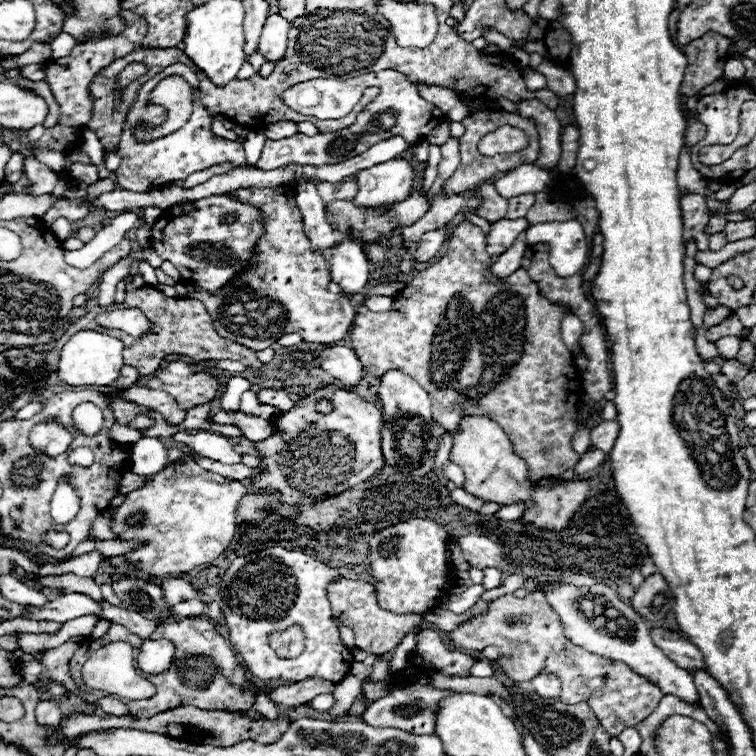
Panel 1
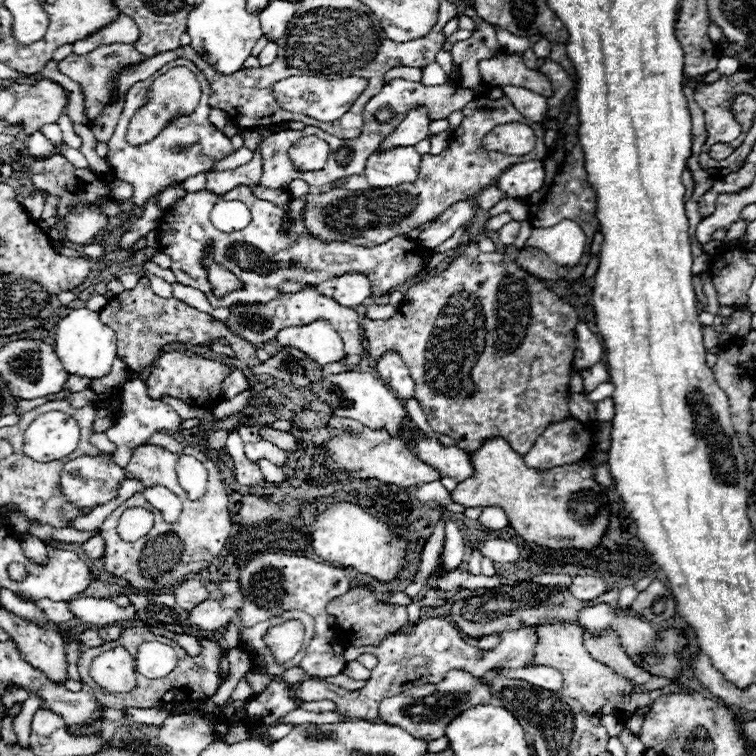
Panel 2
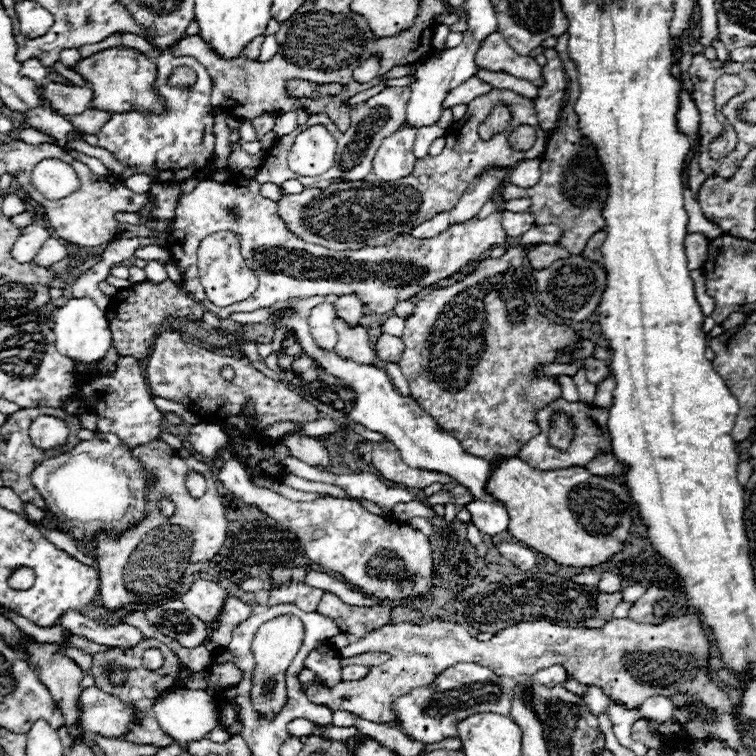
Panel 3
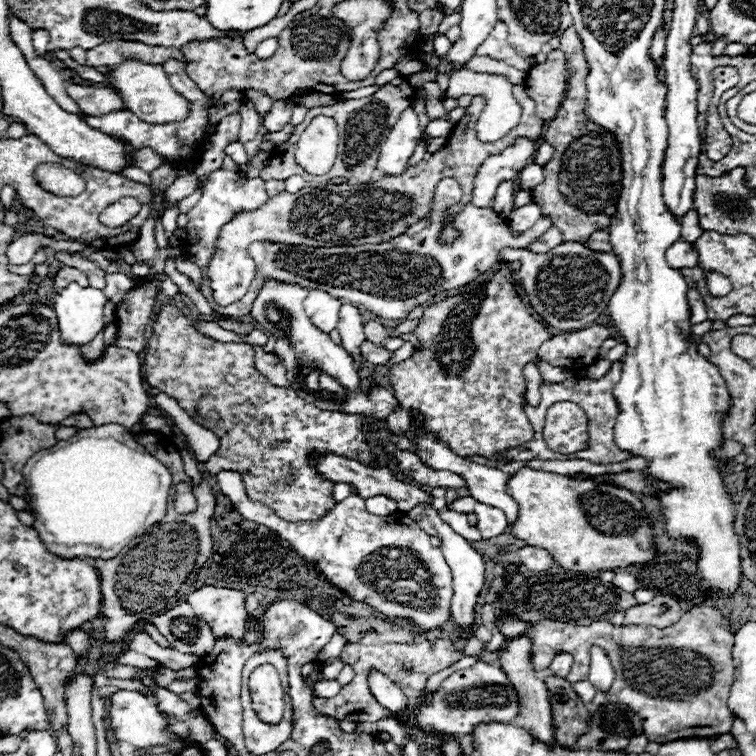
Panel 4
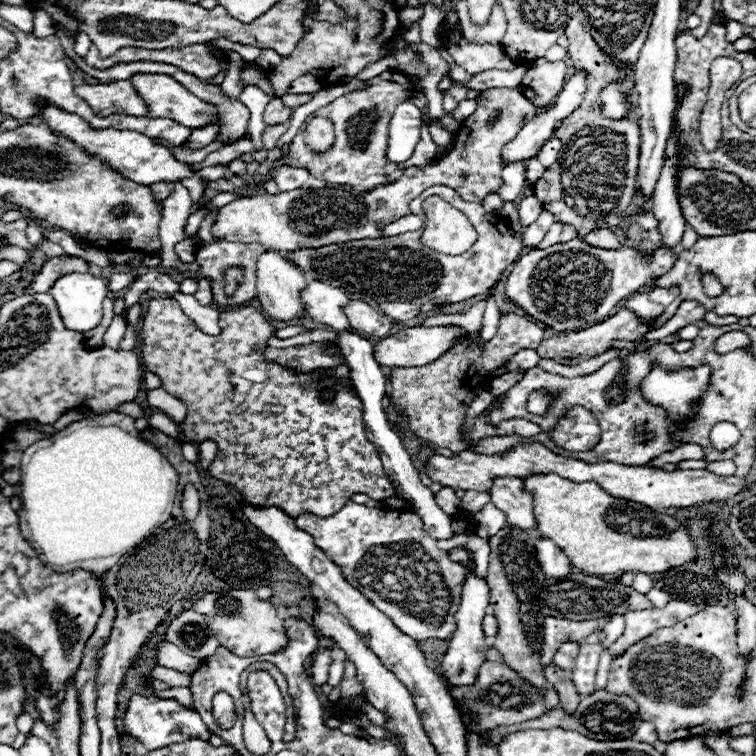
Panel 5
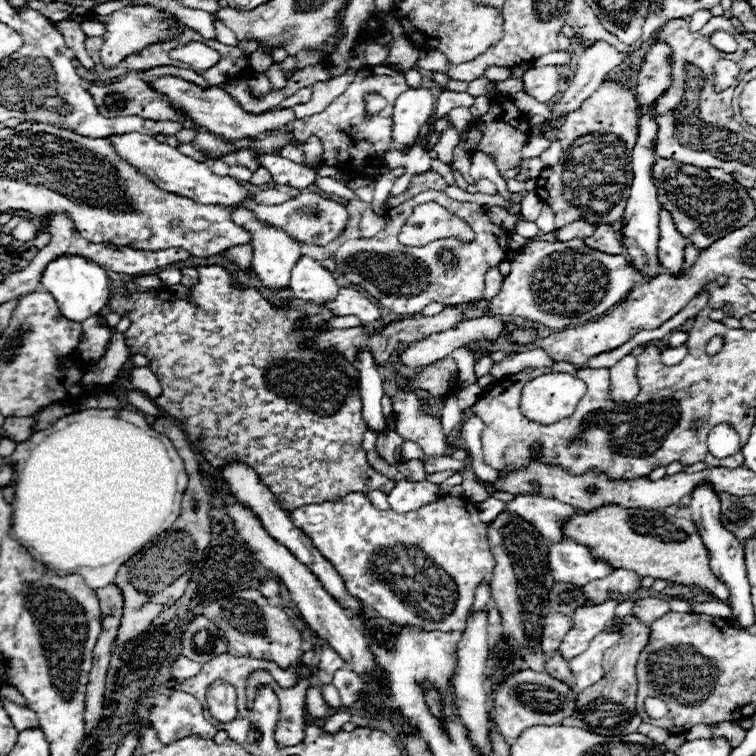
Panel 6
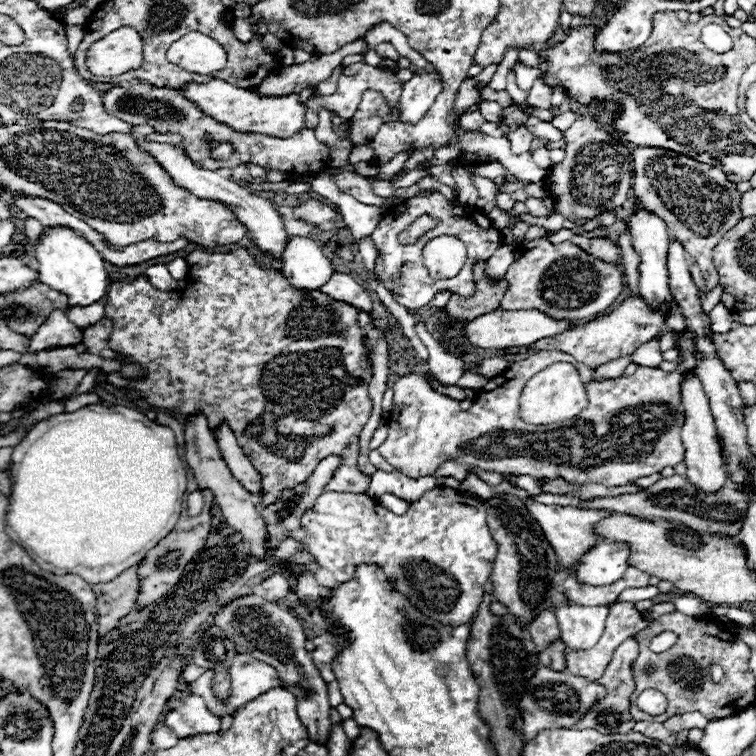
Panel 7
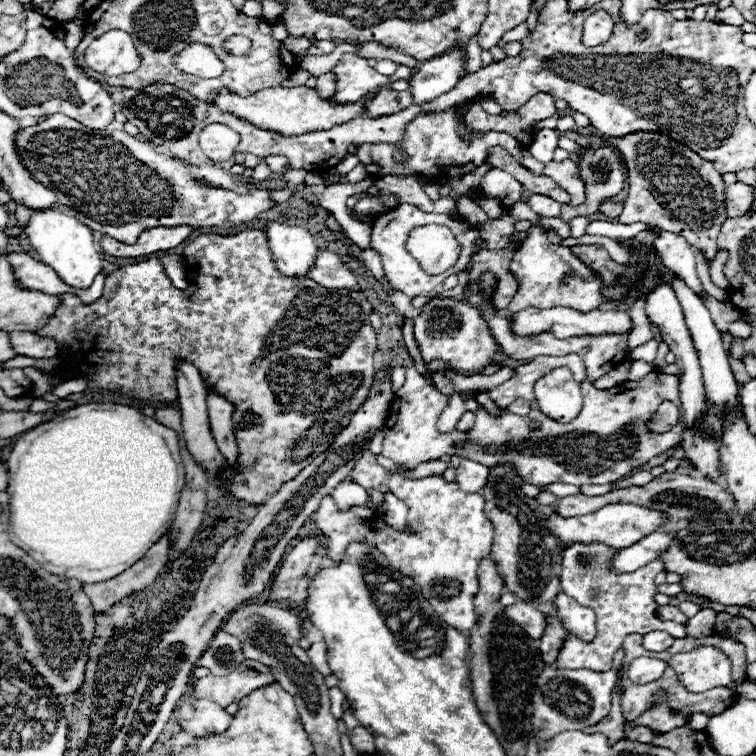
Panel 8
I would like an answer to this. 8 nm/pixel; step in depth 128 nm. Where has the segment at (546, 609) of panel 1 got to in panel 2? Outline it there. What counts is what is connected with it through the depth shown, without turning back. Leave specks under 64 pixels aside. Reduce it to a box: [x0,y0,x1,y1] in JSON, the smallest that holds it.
[534,624,650,718]

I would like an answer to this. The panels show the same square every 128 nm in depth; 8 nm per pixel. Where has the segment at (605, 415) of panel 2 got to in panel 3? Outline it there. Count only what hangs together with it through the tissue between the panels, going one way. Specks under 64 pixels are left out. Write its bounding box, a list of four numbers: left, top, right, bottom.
[594,374,614,406]

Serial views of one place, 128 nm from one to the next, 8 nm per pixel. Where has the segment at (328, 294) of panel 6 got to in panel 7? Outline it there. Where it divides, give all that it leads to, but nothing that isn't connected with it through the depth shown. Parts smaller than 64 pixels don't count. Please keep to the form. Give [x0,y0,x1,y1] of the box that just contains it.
[280,236,332,288]

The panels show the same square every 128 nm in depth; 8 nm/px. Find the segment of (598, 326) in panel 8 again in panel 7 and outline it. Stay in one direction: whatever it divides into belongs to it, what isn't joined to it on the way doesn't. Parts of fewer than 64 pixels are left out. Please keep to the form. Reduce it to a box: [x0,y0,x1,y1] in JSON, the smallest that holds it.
[462,310,574,350]

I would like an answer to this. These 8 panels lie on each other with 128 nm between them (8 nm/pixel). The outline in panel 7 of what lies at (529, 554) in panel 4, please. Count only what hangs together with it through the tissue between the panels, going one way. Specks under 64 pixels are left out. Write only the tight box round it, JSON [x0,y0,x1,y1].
[578,542,630,584]

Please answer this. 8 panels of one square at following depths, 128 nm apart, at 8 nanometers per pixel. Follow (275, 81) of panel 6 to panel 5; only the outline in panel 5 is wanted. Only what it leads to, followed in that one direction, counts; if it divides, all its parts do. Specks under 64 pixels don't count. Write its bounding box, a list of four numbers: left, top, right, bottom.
[280,94,314,108]

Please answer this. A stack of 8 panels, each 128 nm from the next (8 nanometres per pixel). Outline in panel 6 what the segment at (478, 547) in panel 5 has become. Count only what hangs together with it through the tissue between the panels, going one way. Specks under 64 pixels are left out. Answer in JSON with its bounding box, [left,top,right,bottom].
[471,581,491,612]

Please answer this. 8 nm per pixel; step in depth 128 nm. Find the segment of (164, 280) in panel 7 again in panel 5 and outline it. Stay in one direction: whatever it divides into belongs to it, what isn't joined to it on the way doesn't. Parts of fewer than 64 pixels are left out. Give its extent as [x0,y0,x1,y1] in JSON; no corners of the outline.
[108,274,138,292]

